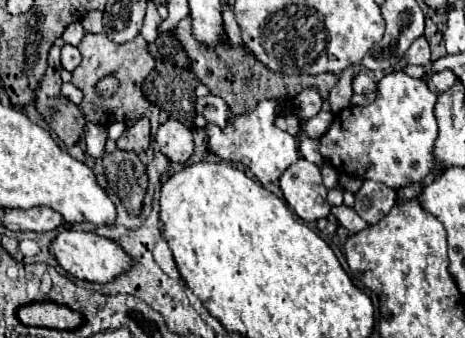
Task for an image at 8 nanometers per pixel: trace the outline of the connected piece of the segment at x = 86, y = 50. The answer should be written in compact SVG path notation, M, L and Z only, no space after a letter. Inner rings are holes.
M86 33L82 43L78 45L78 51L82 53L82 63L72 71L72 83L78 89L82 89L82 93L84 93L84 103L80 105L80 111L88 119L102 123L104 127L108 127L116 121L124 121L124 123L138 121L144 115L144 111L150 107L150 101L146 99L142 87L144 87L146 77L154 71L154 59L148 53L144 37L138 35L136 39L132 39L128 43L116 45L104 33ZM108 75L116 77L118 91L106 99L98 93L96 85L98 85L98 81L102 81Z

